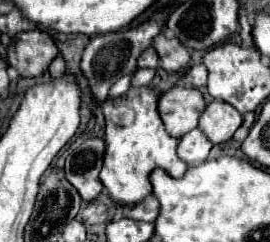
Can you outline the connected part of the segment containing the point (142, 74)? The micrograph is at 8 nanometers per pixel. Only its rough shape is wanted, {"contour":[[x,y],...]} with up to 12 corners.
{"contour":[[139,69],[133,75],[131,87],[149,85],[155,71]]}

